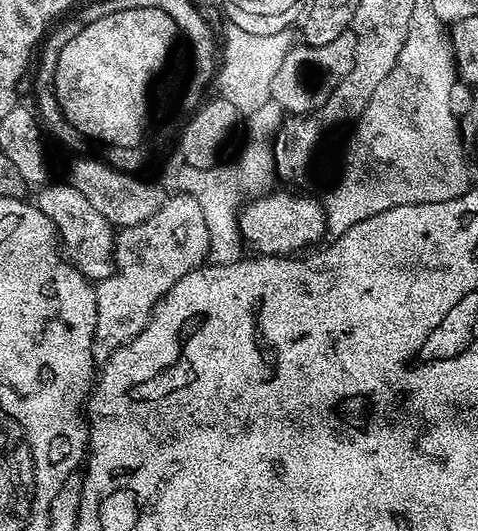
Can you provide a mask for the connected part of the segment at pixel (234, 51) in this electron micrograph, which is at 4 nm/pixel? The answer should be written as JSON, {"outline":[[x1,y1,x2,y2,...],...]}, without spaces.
{"outline":[[231,25,225,28,224,39,222,35,222,58,218,63,218,95,230,101,239,113,247,113,271,100,274,73,278,73,278,65,282,65,286,53,294,46,294,35,291,30,259,35,246,33,246,29]]}

